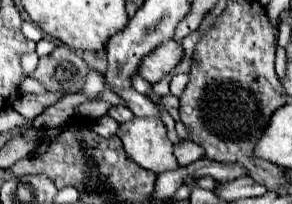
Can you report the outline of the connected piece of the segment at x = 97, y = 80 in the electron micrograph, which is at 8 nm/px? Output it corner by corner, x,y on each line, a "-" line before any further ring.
90,70
90,72
88,72
88,76
86,76
84,94
86,94
86,96
98,96
104,88
106,88
106,84
104,84
102,74
100,74
100,72
96,72
96,70

